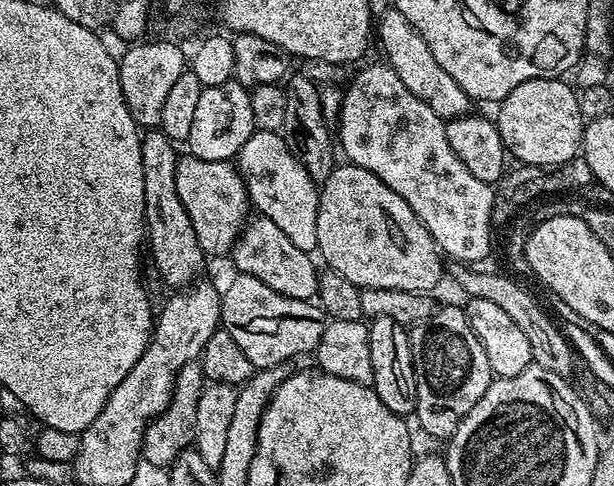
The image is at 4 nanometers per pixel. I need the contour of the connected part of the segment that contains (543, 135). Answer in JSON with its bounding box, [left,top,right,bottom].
[496,77,584,166]

